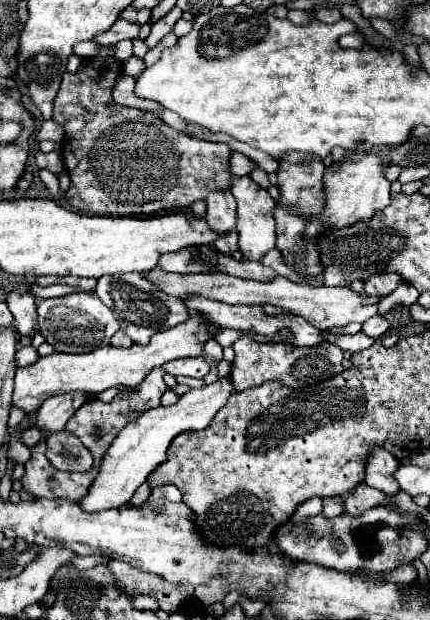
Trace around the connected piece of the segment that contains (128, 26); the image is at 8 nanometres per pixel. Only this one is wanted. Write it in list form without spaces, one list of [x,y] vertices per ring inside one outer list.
[[[118,18],[116,24],[112,26],[112,30],[108,30],[104,34],[98,34],[94,40],[98,44],[102,44],[102,46],[108,46],[108,44],[116,44],[116,42],[120,42],[124,38],[136,38],[140,34],[140,30],[142,30],[142,24]]]

